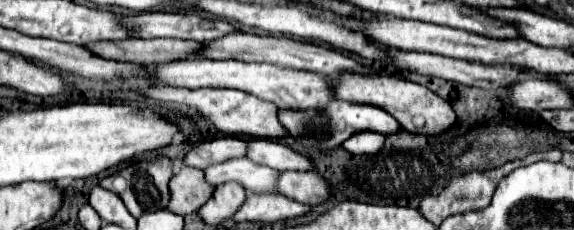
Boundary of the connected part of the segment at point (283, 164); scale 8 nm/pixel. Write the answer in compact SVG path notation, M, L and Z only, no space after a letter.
M270 139L252 141L248 159L256 161L260 165L268 165L278 171L310 171L310 169L314 169L314 163L308 157L296 153L294 149L290 149L284 143L270 141Z

